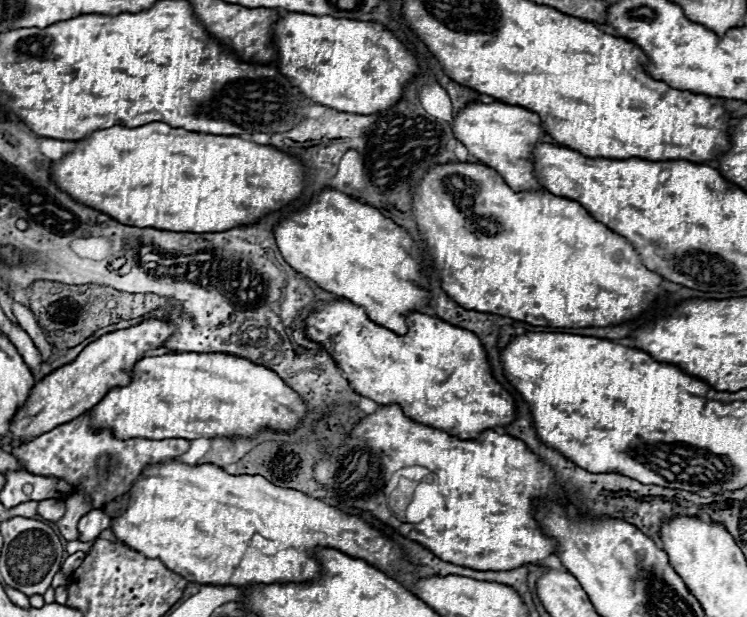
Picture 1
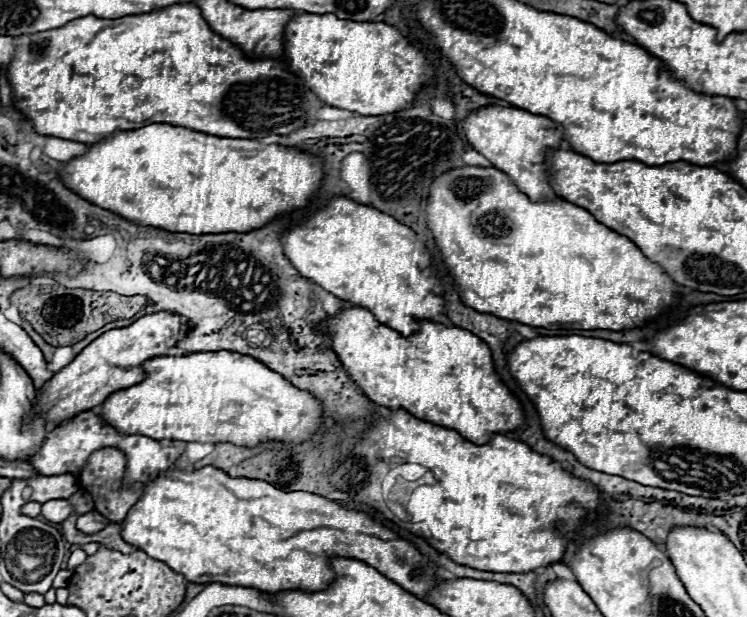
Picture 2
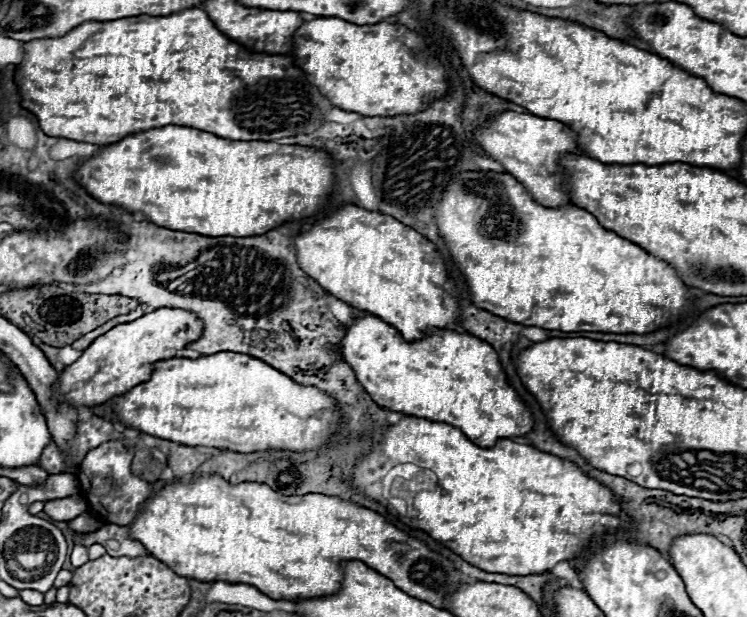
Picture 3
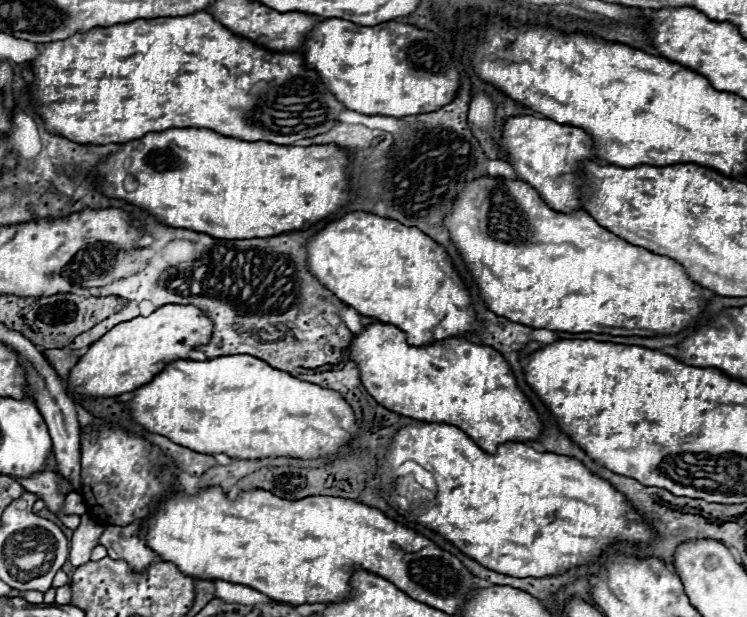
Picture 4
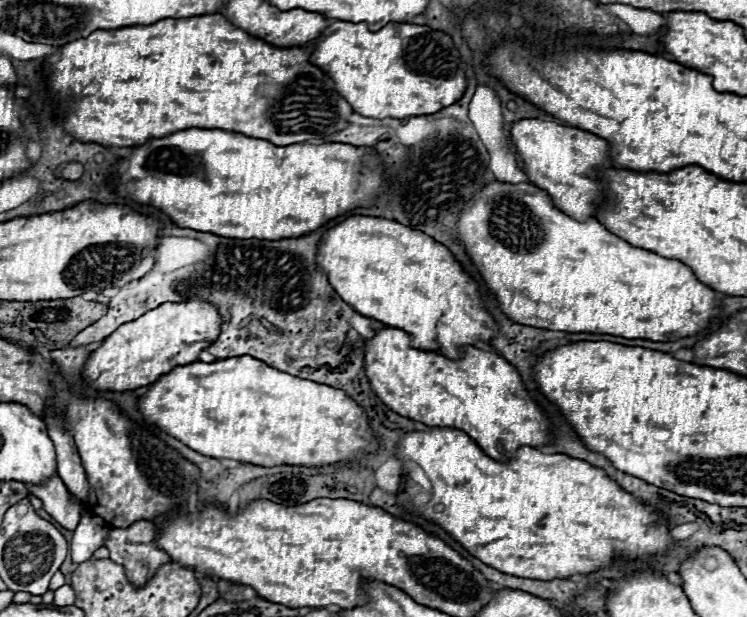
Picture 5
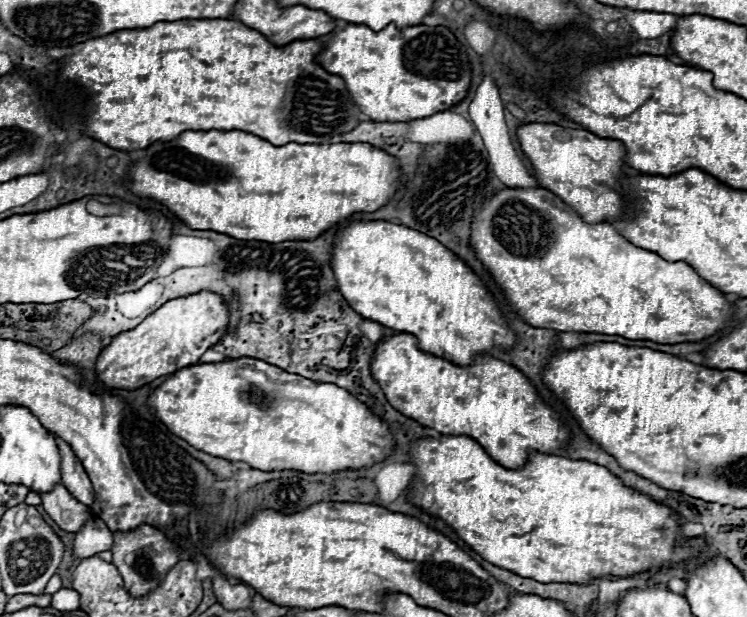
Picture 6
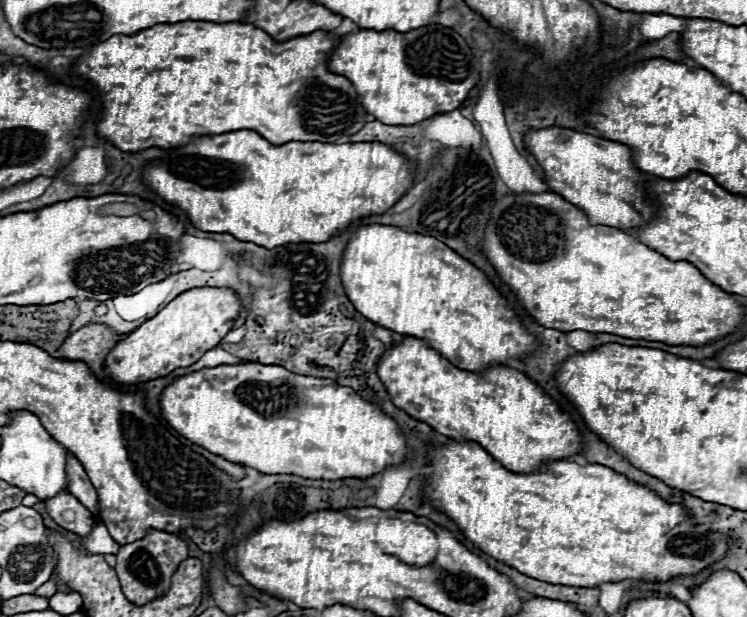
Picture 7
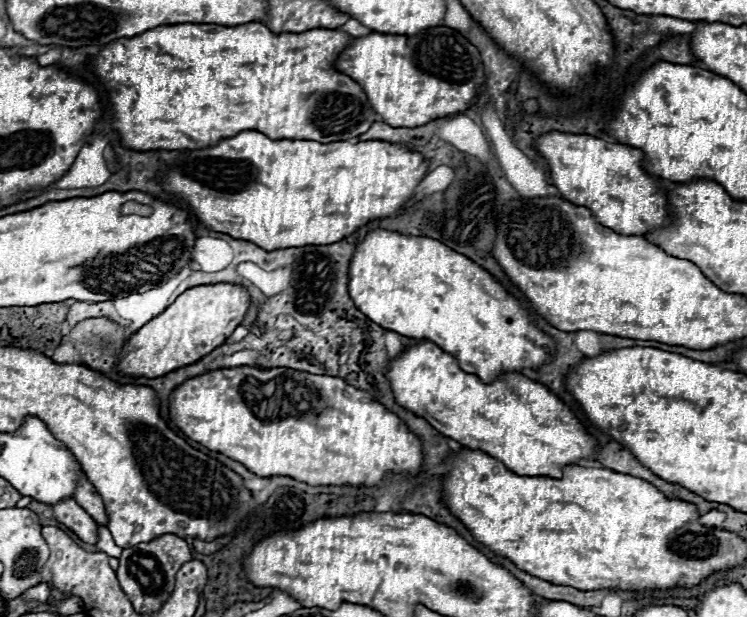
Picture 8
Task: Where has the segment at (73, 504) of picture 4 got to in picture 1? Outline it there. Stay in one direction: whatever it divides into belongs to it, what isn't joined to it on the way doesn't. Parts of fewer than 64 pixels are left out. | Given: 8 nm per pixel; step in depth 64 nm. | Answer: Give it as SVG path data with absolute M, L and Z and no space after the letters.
M42 500L38 502L38 510L36 510L44 520L58 520L64 516L64 502L62 500Z

